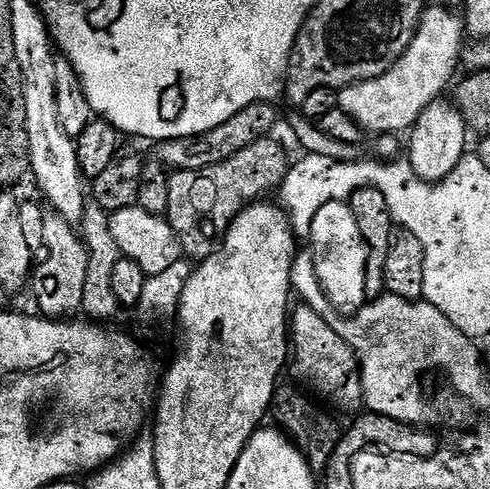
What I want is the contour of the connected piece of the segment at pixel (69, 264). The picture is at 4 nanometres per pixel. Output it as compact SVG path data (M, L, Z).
M45 212L46 259L35 266L30 277L30 293L36 296L36 305L41 314L49 319L68 319L82 310L82 290L86 284L88 252L83 236L74 228L73 222L62 215Z

